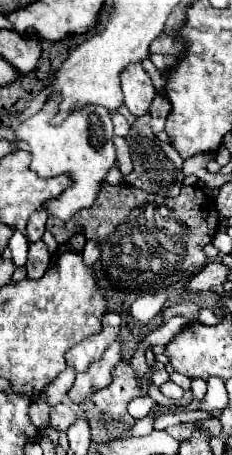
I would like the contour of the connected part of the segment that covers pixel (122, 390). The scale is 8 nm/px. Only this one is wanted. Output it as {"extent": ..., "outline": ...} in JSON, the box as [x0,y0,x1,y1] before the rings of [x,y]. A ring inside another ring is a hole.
{"extent":[91,349,157,427],"outline":[[[147,349],[145,359],[147,359],[149,371],[141,377],[141,380],[138,381],[135,378],[135,369],[133,369],[129,361],[121,361],[111,371],[111,375],[113,375],[111,385],[103,387],[103,389],[97,389],[91,395],[91,401],[97,405],[97,409],[101,413],[105,413],[113,421],[119,421],[119,423],[123,423],[127,427],[135,425],[135,419],[127,413],[127,403],[131,399],[135,399],[135,397],[147,395],[147,381],[155,373],[155,363],[157,361],[155,361],[151,349]]]}

